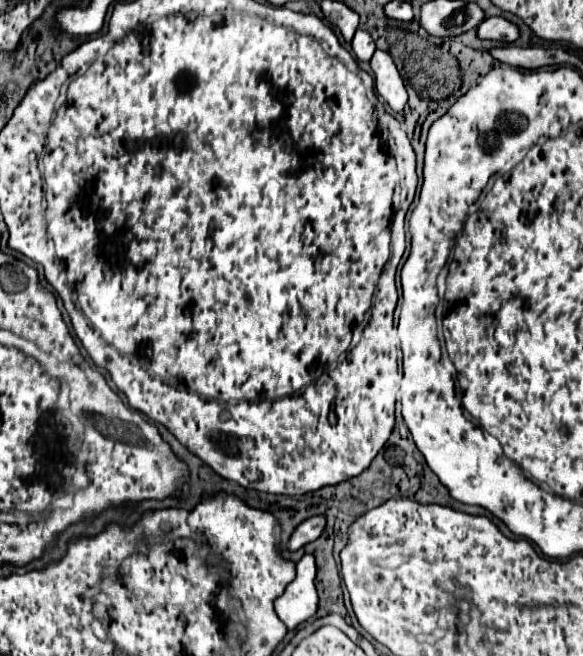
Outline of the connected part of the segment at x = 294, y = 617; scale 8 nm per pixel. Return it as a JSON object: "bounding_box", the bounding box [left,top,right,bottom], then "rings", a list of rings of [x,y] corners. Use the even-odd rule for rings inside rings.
{"bounding_box":[274,555,318,631],"rings":[[[304,555],[296,565],[296,577],[286,587],[284,595],[274,601],[274,611],[292,631],[306,619],[316,615],[318,609],[318,593],[314,585],[316,563],[312,555]]]}

